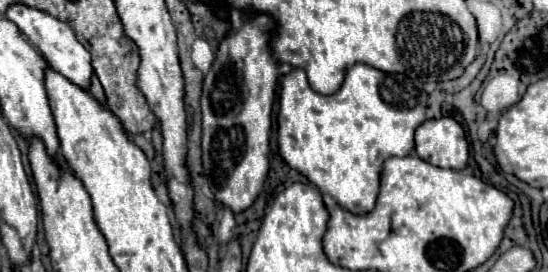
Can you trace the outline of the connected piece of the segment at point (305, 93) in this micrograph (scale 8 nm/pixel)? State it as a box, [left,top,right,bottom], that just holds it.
[278,64,426,214]

